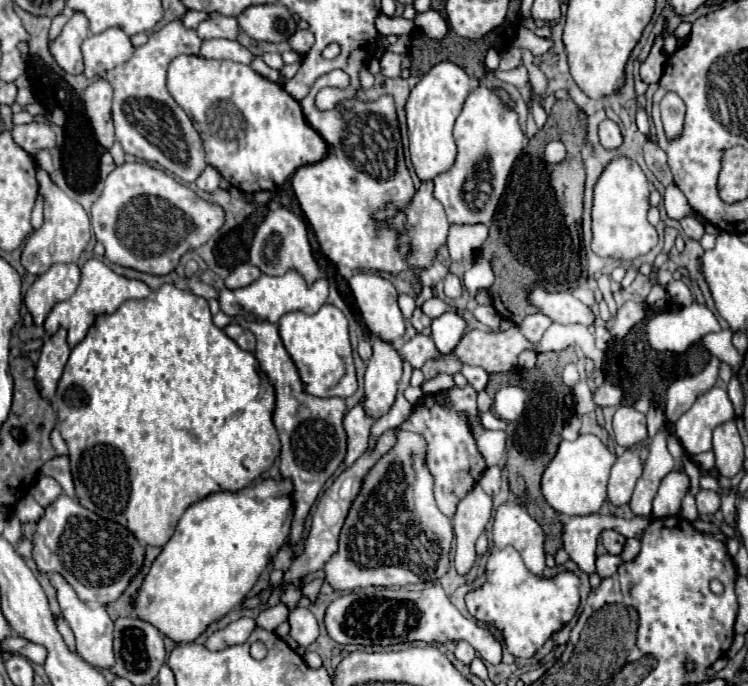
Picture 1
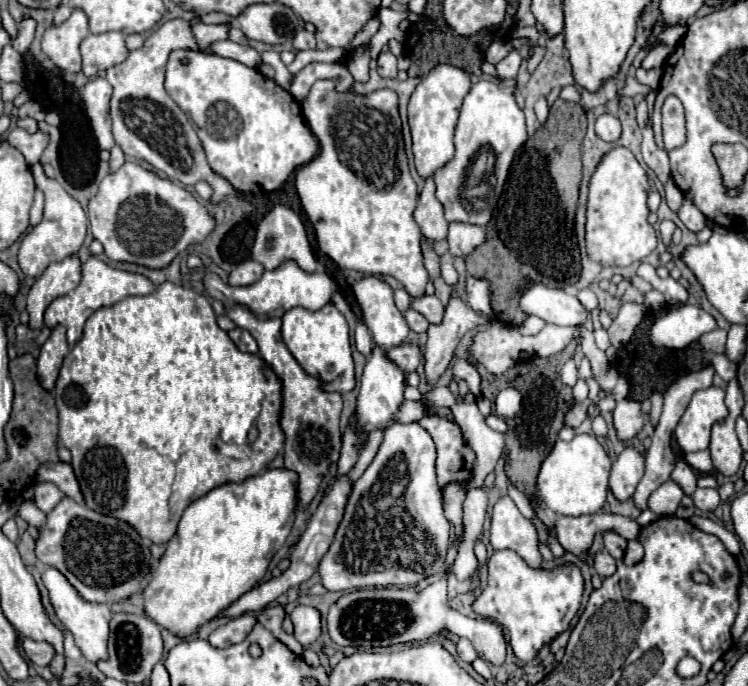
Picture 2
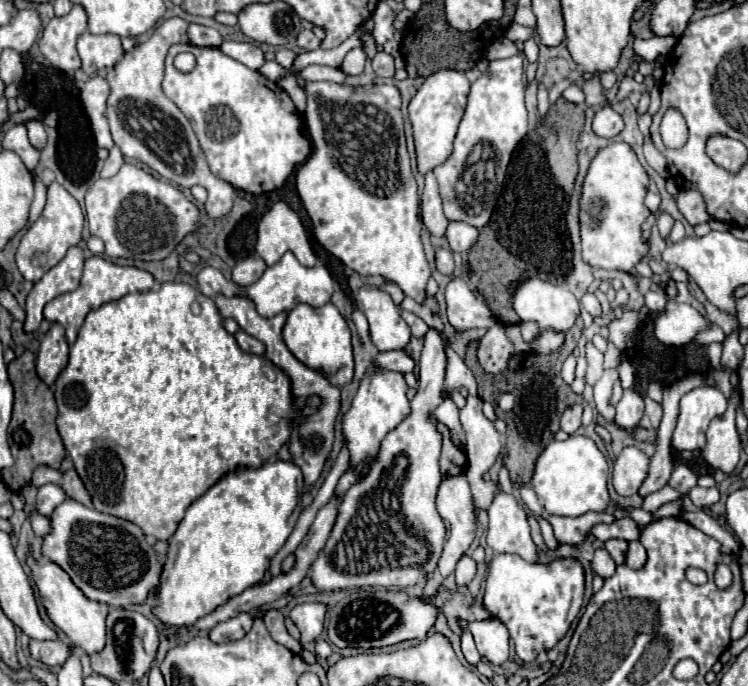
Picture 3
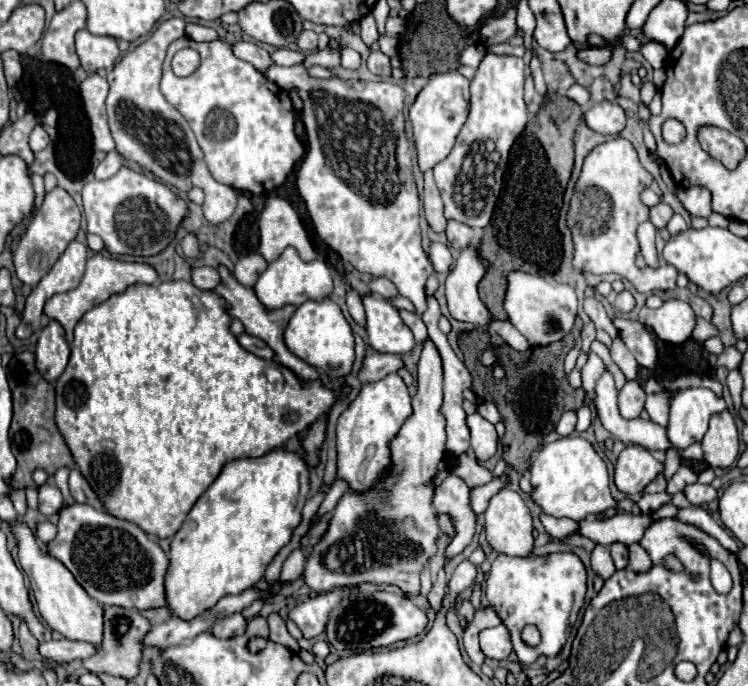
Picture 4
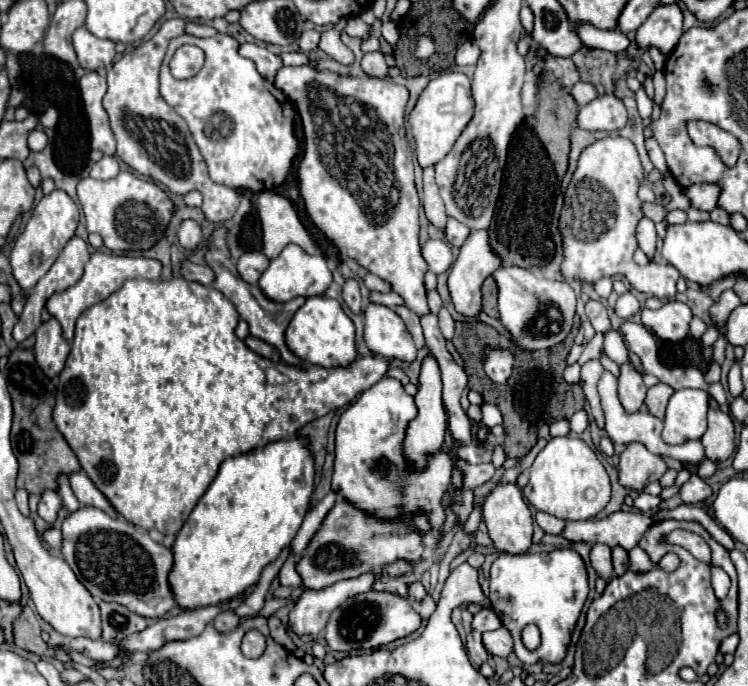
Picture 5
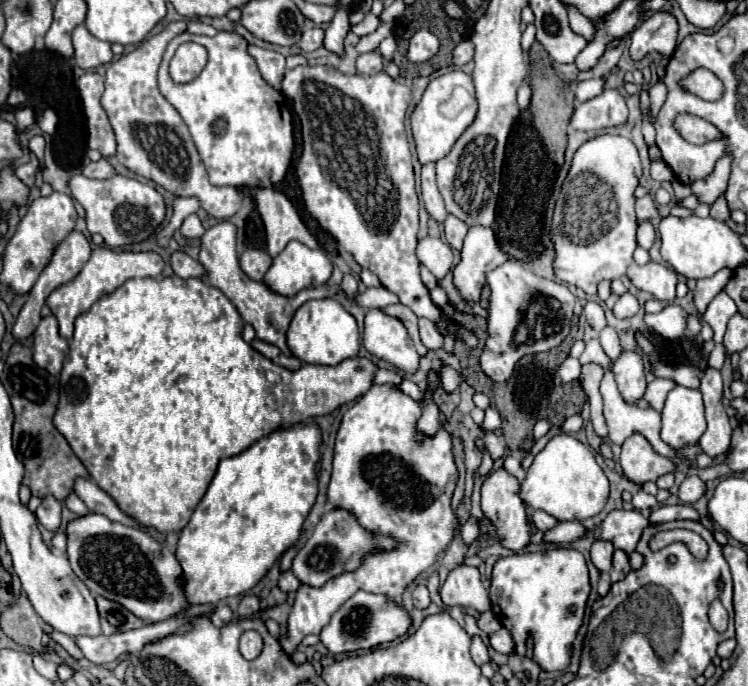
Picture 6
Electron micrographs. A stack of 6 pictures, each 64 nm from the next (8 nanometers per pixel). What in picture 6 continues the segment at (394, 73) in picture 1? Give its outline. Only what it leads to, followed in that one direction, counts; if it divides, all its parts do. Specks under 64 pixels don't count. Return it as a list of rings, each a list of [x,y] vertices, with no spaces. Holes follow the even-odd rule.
[[[368,52],[360,54],[356,60],[356,70],[358,74],[378,74],[382,68],[382,58],[378,52]]]

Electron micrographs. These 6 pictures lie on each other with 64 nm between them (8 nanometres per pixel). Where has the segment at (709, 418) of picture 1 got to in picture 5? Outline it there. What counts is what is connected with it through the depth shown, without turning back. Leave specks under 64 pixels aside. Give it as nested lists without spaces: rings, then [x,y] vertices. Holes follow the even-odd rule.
[[[676,390],[666,406],[662,440],[668,444],[700,440],[706,432],[708,400],[710,394],[706,390]]]

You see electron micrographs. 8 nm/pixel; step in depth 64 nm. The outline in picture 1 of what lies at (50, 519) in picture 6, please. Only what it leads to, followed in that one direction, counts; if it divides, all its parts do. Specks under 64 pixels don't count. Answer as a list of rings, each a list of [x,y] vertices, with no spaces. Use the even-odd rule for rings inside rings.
[[[38,476],[36,482],[34,482],[34,488],[30,490],[30,494],[34,496],[34,500],[46,508],[50,506],[60,494],[62,494],[62,488],[60,484],[54,480],[54,478],[48,478],[48,476]]]

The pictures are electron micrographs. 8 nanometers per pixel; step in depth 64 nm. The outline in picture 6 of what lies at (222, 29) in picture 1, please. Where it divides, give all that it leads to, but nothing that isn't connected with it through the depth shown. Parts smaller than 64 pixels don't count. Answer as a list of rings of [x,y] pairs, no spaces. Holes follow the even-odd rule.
[[[190,20],[188,22],[188,32],[192,34],[206,34],[206,36],[216,36],[216,30],[210,24],[204,24],[200,20]]]

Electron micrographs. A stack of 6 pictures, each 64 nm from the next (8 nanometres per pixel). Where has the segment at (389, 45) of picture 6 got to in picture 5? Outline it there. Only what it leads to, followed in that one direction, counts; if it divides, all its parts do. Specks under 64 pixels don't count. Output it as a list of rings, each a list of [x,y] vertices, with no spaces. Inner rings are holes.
[[[388,20],[382,23],[382,36],[392,46],[396,46],[396,41],[400,37],[400,27],[398,22]]]

